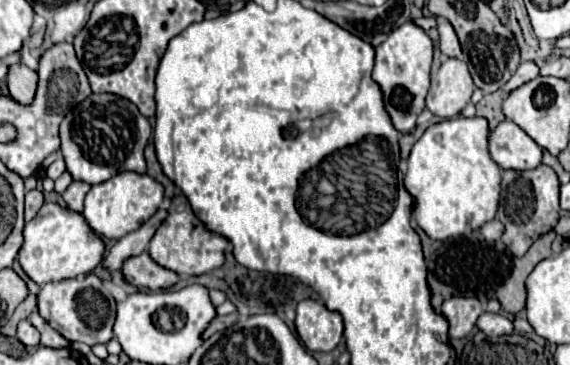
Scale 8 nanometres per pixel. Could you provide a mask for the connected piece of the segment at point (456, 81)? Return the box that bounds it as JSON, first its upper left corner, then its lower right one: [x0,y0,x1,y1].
[426,59,474,119]

